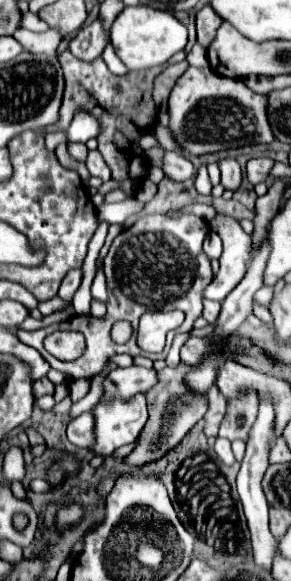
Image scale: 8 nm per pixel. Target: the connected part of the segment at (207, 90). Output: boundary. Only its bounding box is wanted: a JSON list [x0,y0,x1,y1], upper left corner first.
[168,67,272,155]

